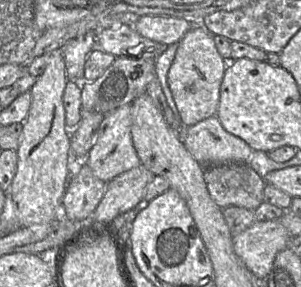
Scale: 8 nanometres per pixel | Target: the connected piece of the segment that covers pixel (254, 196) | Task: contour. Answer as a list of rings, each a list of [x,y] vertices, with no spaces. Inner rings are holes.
[[[247,163],[207,167],[203,176],[210,197],[221,209],[237,206],[255,211],[264,202],[266,183]]]

